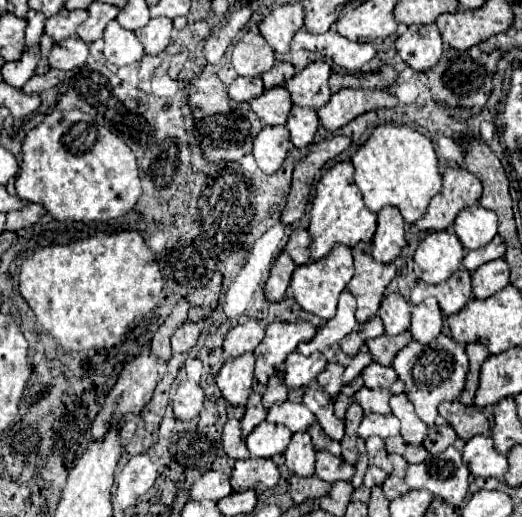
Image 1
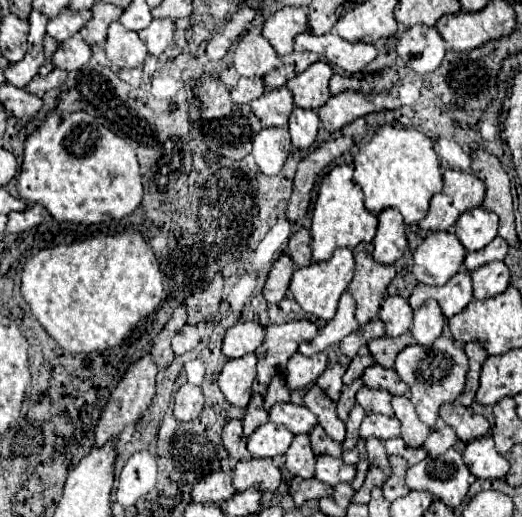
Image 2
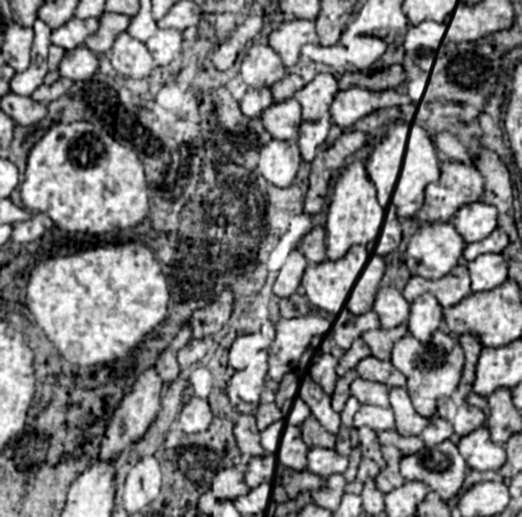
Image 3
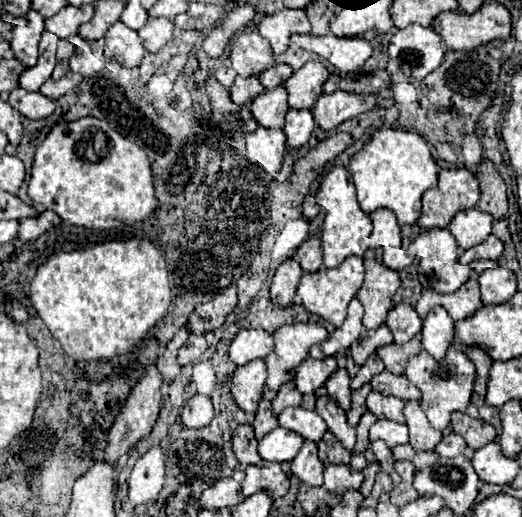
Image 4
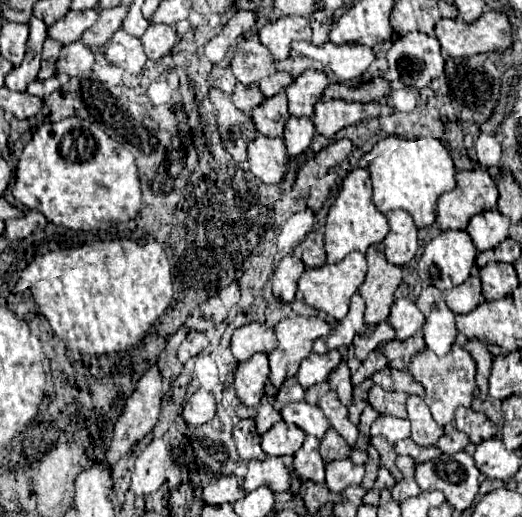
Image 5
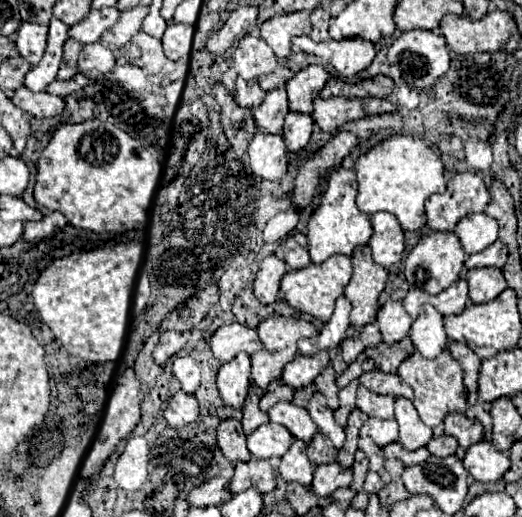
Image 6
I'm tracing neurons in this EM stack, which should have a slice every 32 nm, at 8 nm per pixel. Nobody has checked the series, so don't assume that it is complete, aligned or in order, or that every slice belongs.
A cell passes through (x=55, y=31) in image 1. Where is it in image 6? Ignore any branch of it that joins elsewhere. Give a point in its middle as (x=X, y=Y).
(x=99, y=22)

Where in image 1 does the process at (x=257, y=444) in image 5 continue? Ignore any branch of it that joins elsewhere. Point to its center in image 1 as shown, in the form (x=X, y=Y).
(x=234, y=443)

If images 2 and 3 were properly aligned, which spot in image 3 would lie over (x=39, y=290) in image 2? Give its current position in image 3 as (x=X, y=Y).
(x=43, y=299)

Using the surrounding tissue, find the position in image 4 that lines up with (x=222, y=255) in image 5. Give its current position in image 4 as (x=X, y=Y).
(x=220, y=261)

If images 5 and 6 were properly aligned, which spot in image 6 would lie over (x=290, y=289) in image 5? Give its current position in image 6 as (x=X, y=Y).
(x=271, y=289)

